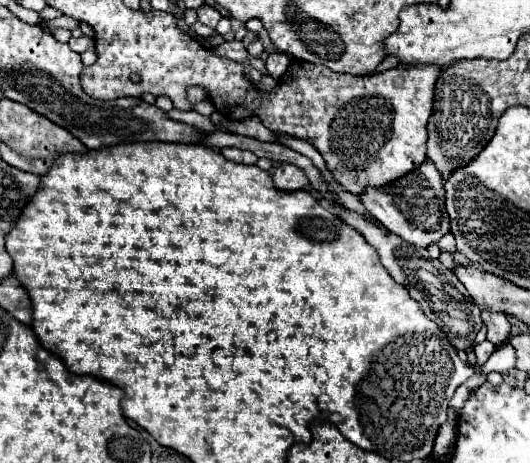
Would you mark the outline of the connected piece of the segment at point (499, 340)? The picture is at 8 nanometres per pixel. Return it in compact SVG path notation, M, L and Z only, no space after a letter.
M484 311L484 313L482 313L482 321L484 321L484 325L488 327L486 339L488 339L492 345L508 343L508 339L510 339L510 323L508 323L508 319L506 319L504 313Z

